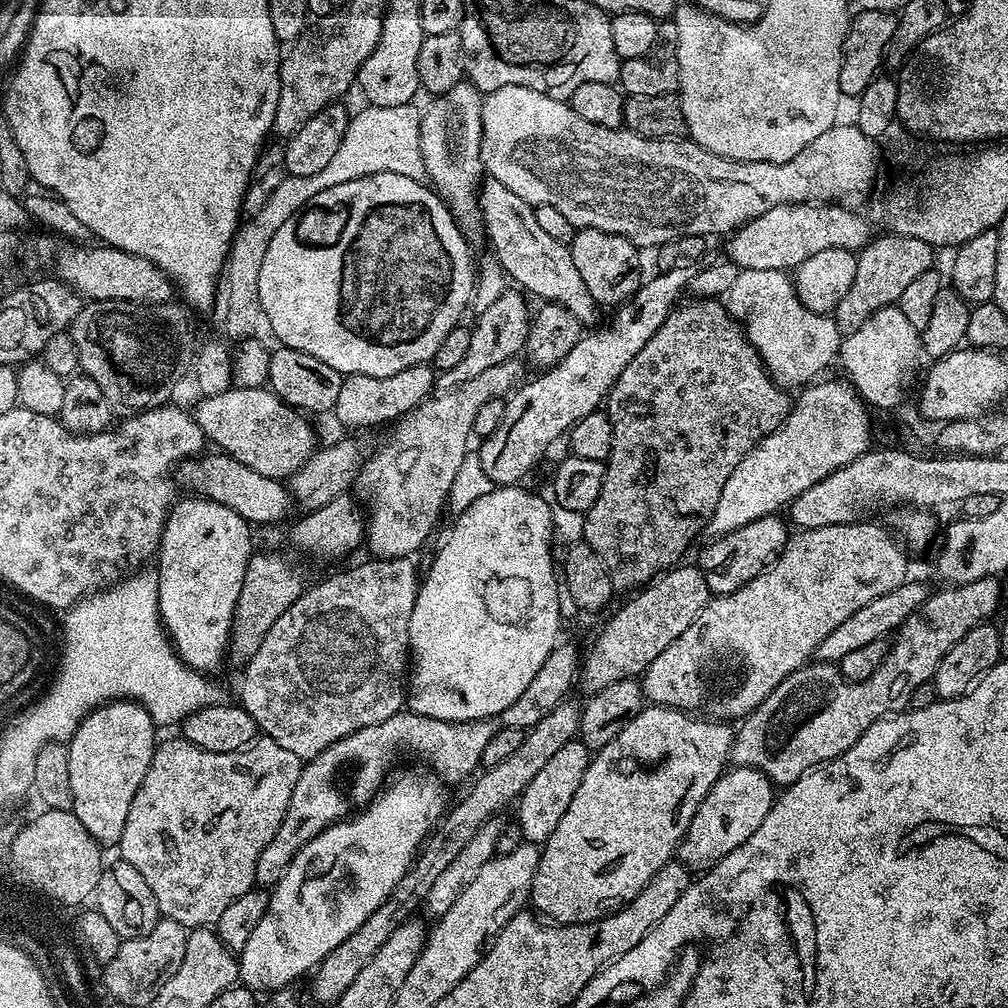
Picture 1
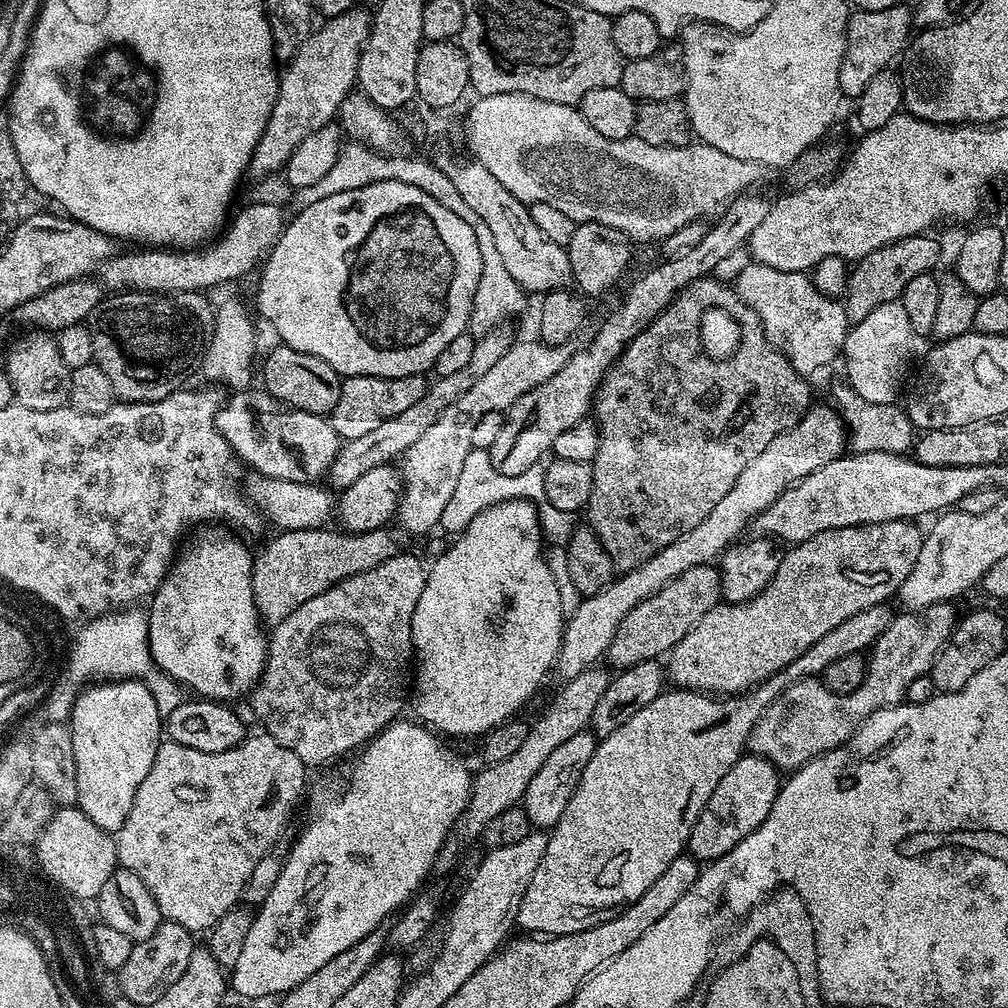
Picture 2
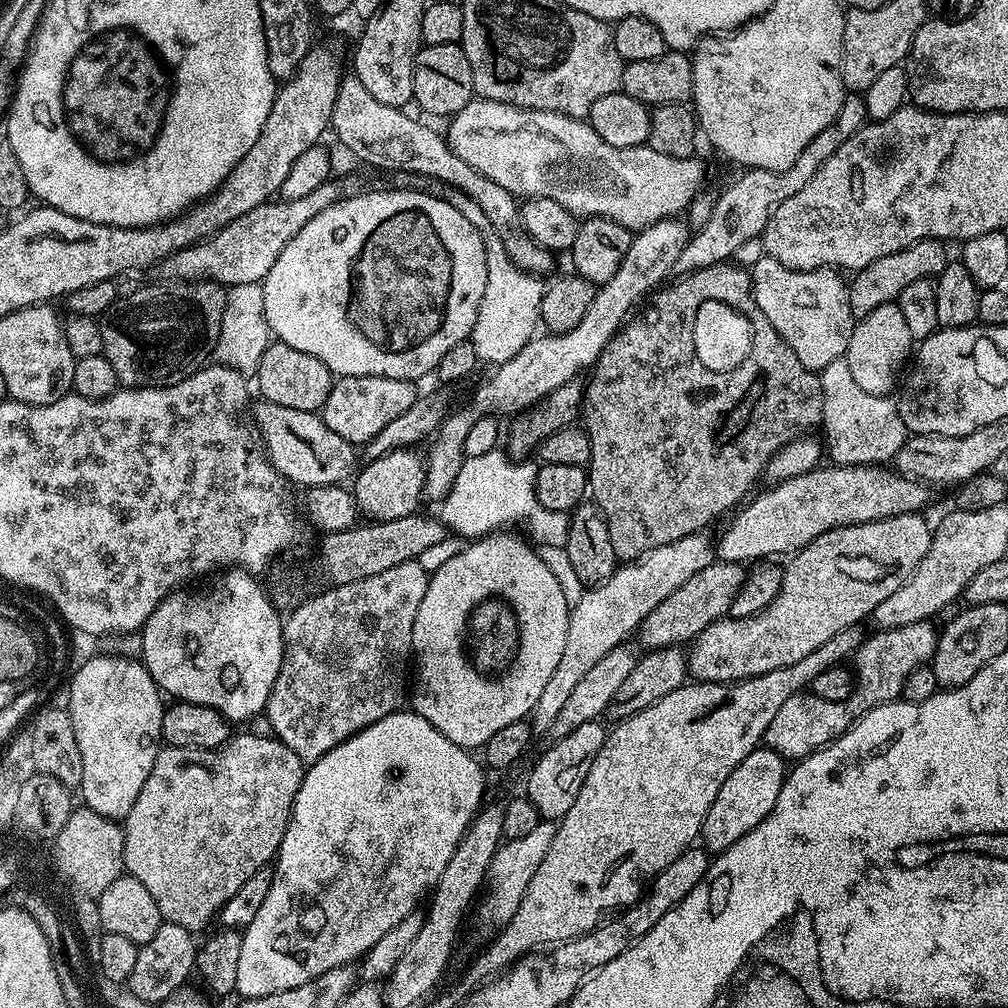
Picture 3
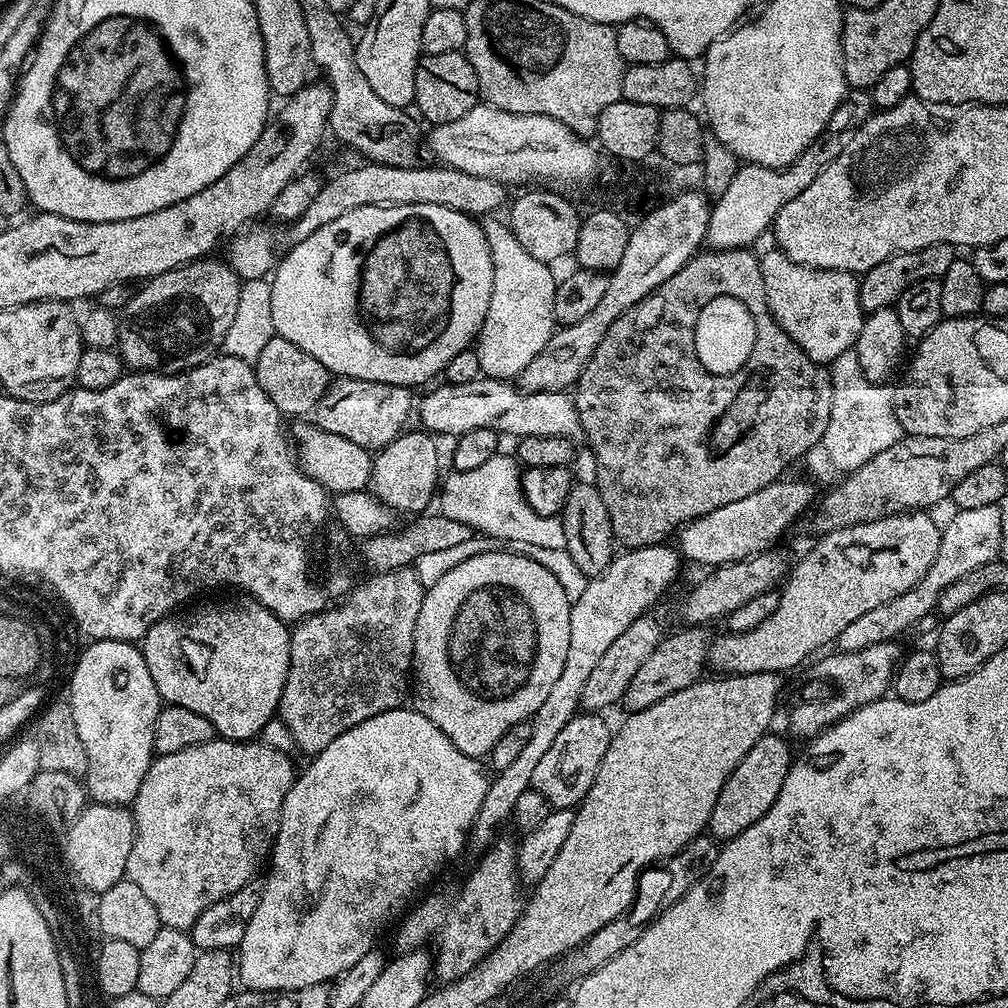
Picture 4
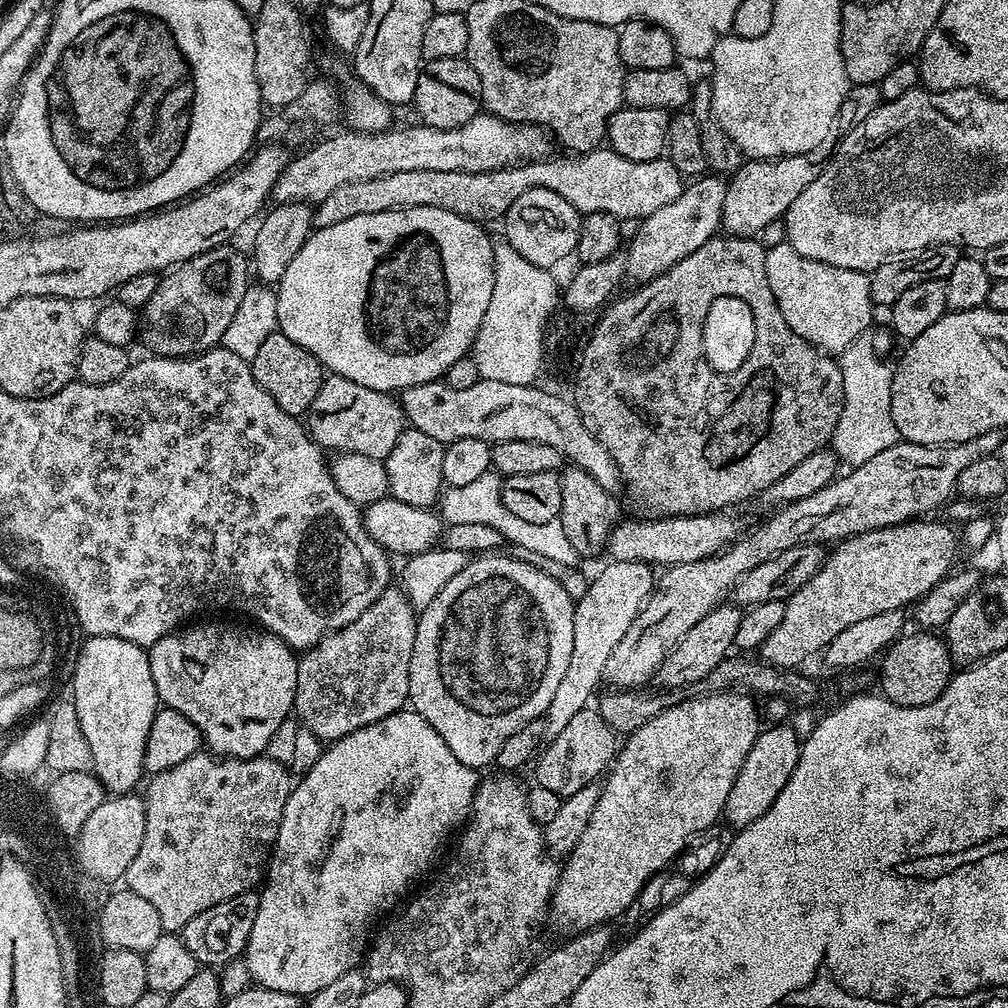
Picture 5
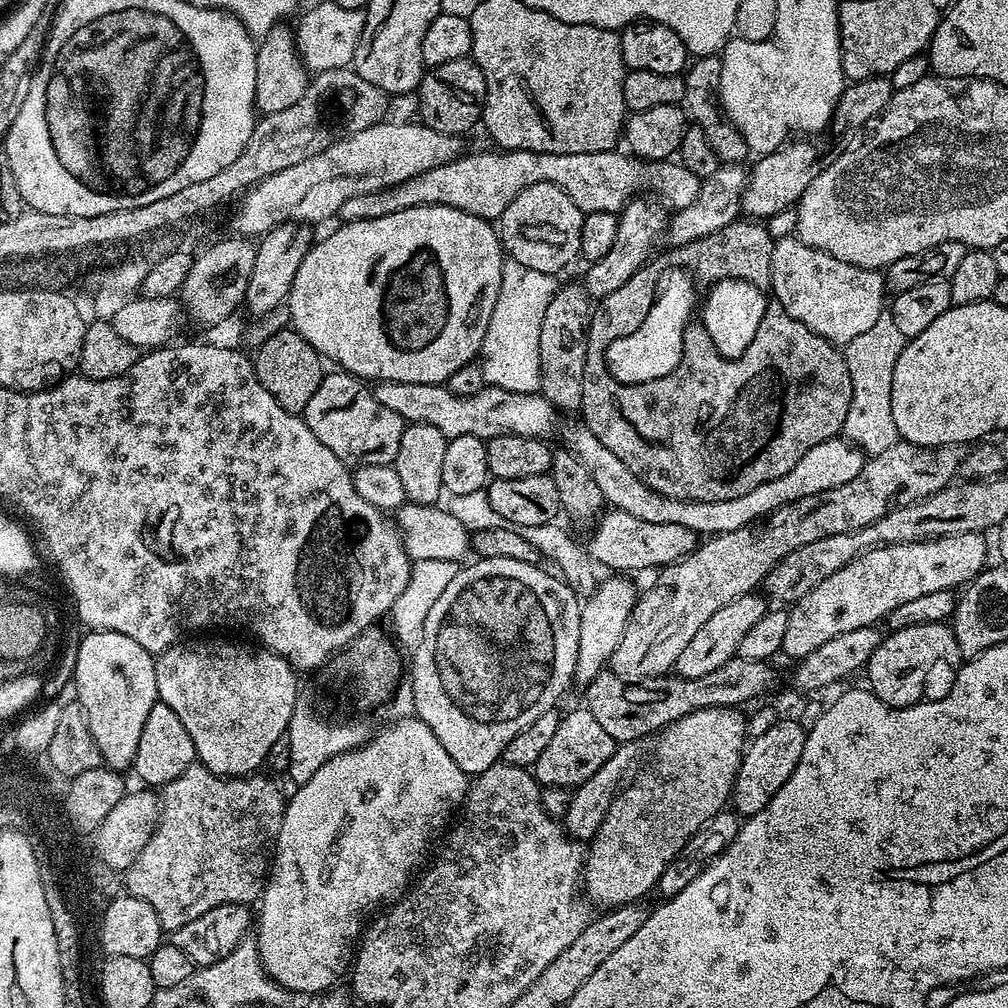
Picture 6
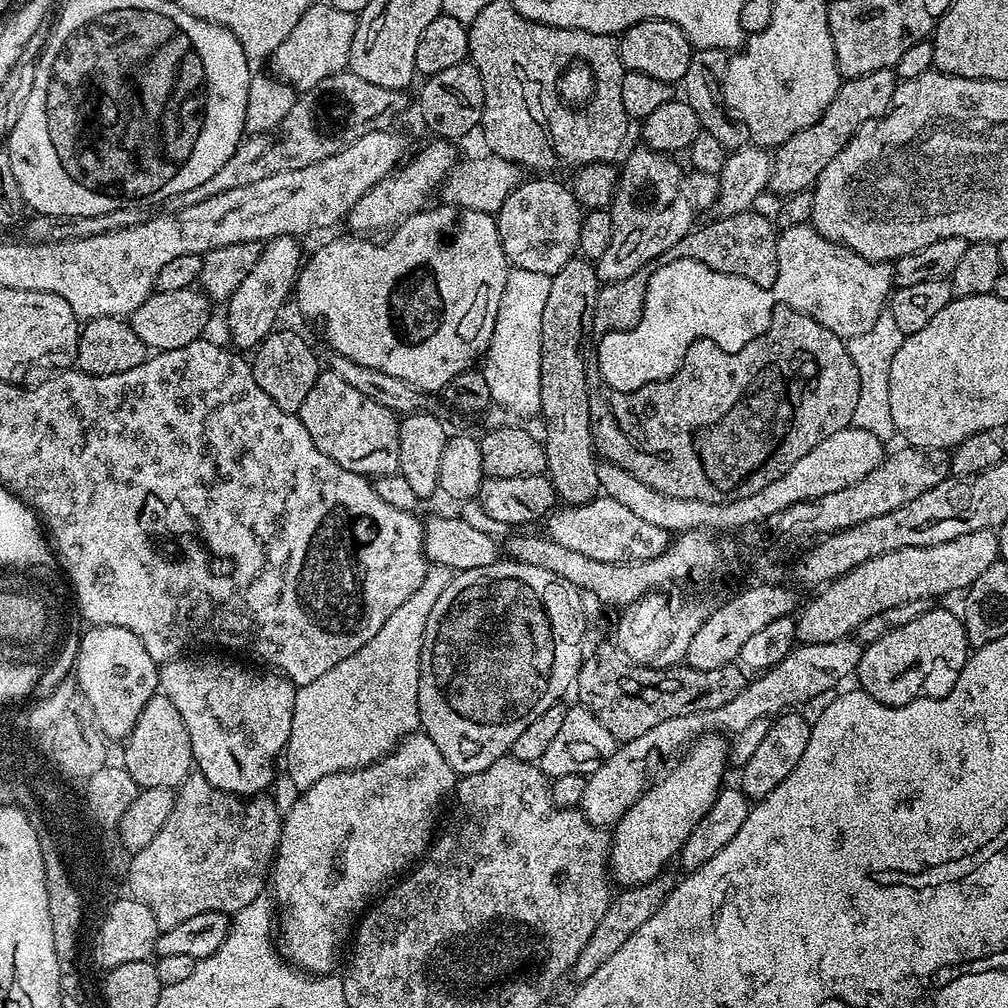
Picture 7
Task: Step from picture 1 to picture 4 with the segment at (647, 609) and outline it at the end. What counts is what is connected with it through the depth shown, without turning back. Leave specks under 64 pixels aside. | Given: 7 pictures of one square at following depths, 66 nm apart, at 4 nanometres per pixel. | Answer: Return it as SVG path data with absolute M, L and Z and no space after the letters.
M779 547L739 560L736 564L722 564L711 569L709 576L704 576L692 588L692 593L684 600L684 621L688 626L708 626L711 620L723 621L738 606L746 606L750 598L766 594L777 586L783 585L790 573L790 560Z

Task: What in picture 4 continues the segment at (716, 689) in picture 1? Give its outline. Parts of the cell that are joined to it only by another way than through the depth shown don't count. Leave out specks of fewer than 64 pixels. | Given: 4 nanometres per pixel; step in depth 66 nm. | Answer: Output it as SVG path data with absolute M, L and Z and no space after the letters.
M913 510L899 514L889 514L880 520L871 520L865 524L855 524L849 528L839 528L819 537L816 545L801 558L795 561L787 580L779 589L780 601L778 610L762 622L754 630L745 632L728 632L711 641L708 646L707 667L716 674L758 674L759 672L775 672L785 674L796 668L807 656L815 657L827 644L831 645L866 610L874 610L882 606L882 602L890 602L890 598L898 598L898 594L906 594L906 590L914 587L934 566L934 558L938 558L941 525L931 520L924 510Z

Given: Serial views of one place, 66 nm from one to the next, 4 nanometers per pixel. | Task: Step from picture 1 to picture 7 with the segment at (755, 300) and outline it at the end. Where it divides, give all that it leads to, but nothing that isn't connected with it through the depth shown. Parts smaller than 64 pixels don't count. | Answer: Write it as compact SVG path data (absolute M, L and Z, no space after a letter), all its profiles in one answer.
M811 223L781 227L776 238L776 253L778 254L777 278L770 284L775 303L814 318L835 336L847 338L866 334L866 330L870 330L870 326L878 322L880 315L886 311L890 293L894 288L894 268L891 263L867 260L842 244L825 240L822 234L816 232Z

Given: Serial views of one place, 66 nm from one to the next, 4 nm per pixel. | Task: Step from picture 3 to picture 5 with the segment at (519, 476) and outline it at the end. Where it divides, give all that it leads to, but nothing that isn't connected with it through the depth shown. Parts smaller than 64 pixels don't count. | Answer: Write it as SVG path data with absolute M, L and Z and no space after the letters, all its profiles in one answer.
M492 470L482 474L475 481L465 486L447 487L441 493L438 502L441 519L447 525L481 523L491 526L502 534L507 543L523 546L530 552L539 553L539 555L560 562L560 564L575 567L579 563L580 557L566 537L566 530L563 529L560 520L557 518L550 522L534 523L517 517L502 502L502 488L503 481L500 474Z

